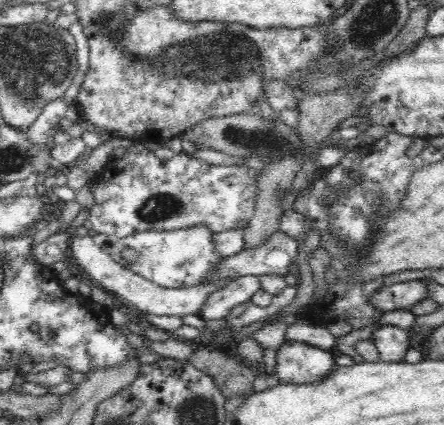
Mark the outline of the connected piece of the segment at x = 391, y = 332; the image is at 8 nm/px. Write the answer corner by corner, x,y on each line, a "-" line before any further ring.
380,326
373,329
372,336
381,362
402,362
412,347
408,342
407,329
398,326

